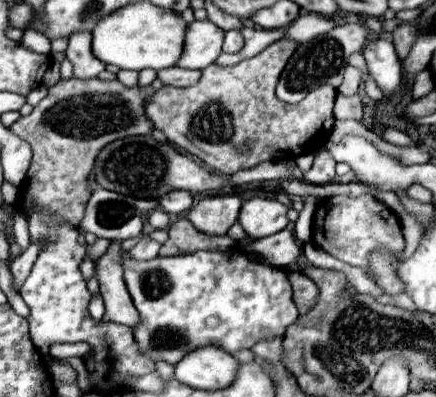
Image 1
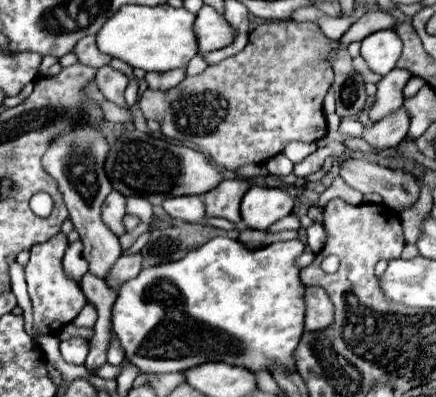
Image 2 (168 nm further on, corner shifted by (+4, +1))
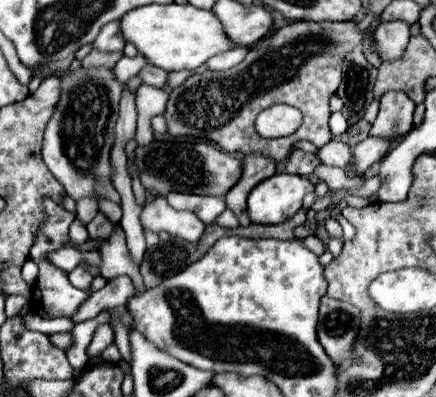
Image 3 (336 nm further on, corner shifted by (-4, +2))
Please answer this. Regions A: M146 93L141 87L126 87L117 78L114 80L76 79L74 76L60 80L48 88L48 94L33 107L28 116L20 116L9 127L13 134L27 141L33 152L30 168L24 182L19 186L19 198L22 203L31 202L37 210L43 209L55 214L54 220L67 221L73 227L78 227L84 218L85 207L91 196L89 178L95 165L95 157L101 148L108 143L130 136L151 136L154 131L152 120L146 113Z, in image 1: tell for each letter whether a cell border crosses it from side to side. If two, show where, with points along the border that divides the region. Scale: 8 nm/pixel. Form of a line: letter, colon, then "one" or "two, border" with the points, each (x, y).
A: one

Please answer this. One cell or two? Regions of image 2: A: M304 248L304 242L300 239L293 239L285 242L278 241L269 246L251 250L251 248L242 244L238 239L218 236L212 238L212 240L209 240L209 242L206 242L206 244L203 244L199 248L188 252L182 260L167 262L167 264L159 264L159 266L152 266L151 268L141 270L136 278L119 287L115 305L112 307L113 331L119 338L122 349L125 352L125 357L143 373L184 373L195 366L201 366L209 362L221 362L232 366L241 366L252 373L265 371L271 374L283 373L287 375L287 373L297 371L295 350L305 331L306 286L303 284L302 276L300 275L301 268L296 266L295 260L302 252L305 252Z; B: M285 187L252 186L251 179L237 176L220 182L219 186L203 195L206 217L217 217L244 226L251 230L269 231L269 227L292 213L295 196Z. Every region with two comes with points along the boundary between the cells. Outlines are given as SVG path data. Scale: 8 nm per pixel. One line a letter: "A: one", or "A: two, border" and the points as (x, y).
A: one
B: two, border (251, 185), (241, 197), (239, 214), (242, 224)

